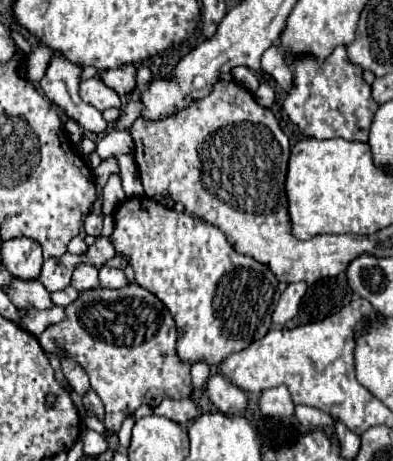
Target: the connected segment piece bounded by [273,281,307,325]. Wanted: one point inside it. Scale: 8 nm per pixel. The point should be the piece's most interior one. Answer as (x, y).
(286, 309)

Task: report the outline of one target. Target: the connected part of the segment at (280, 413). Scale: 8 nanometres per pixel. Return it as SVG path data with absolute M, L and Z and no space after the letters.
M285 385L273 387L273 389L265 389L261 393L259 399L259 409L265 417L273 417L273 419L287 419L293 415L293 401L289 395L289 389Z

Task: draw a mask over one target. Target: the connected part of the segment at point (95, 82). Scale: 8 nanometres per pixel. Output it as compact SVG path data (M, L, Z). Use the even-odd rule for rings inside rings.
M91 77L91 79L85 79L81 81L81 99L93 107L97 107L99 111L105 111L109 107L121 107L121 101L119 101L119 95L109 89L101 79L97 77Z

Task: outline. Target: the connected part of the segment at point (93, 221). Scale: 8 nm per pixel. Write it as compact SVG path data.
M89 213L89 215L85 217L85 225L83 225L83 229L85 229L87 235L99 237L99 235L101 235L101 215Z

